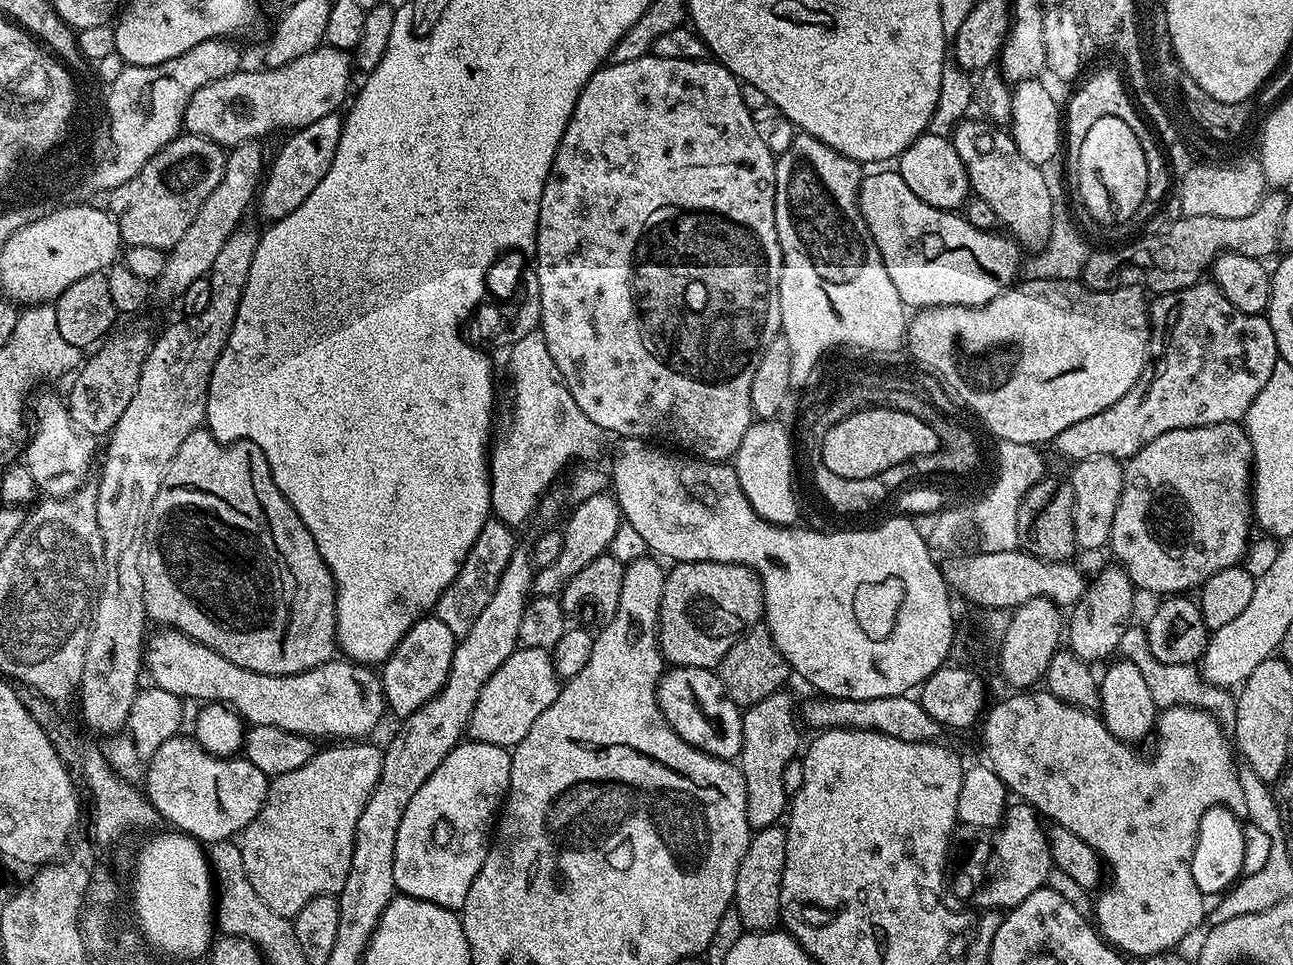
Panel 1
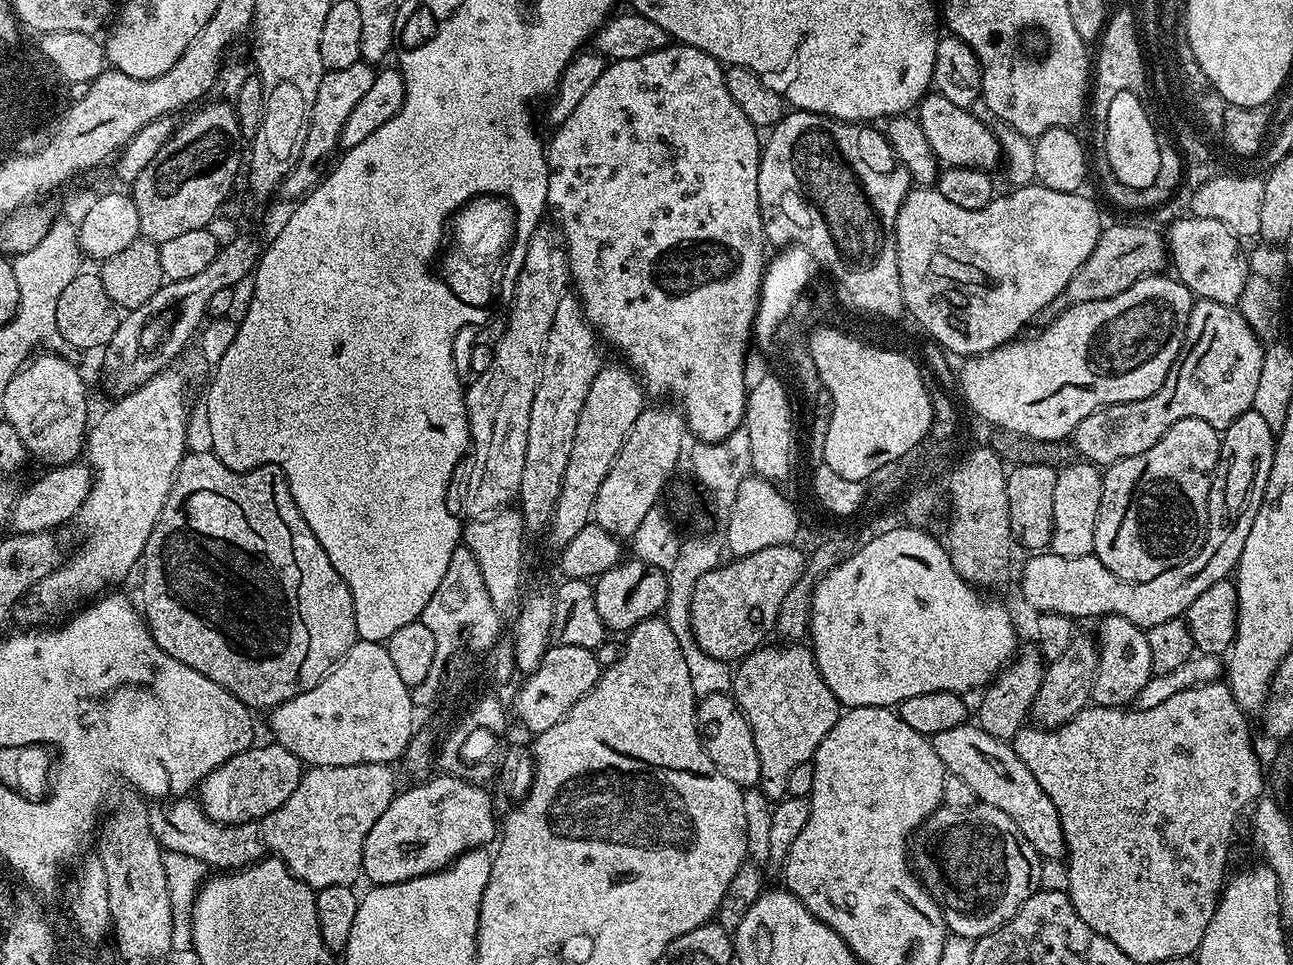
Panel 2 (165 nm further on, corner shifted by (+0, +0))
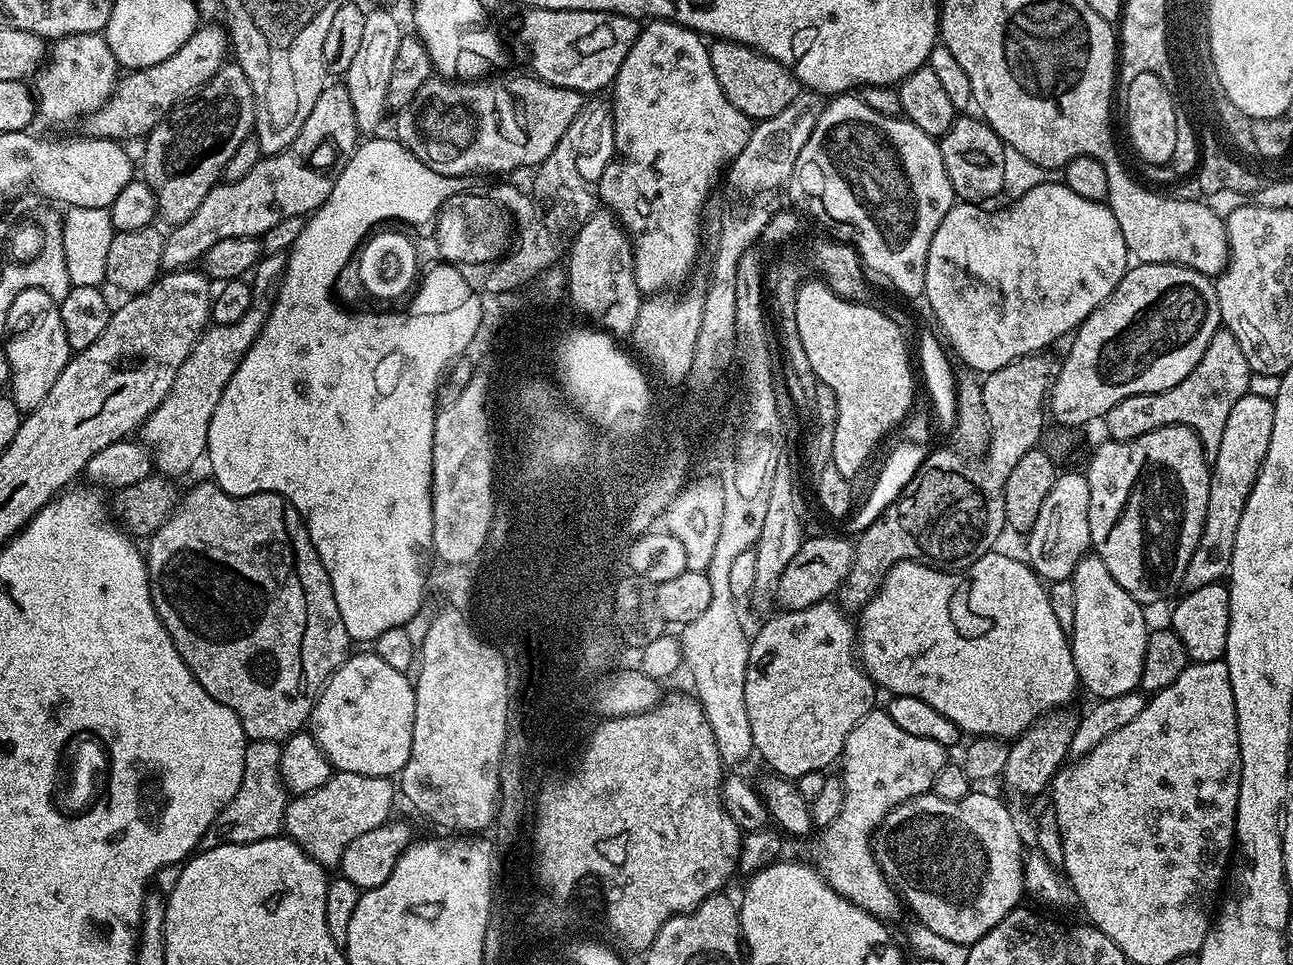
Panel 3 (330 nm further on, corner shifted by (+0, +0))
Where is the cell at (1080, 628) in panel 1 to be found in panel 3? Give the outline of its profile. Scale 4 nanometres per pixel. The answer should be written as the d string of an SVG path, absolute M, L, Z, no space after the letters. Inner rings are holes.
M1057 710L1040 717L1032 727L1017 736L1008 744L1008 757L1002 777L1012 792L1020 796L1036 796L1039 792L1047 793L1053 778L1062 765L1069 759L1070 742L1074 738L1074 730L1078 719L1077 713Z

